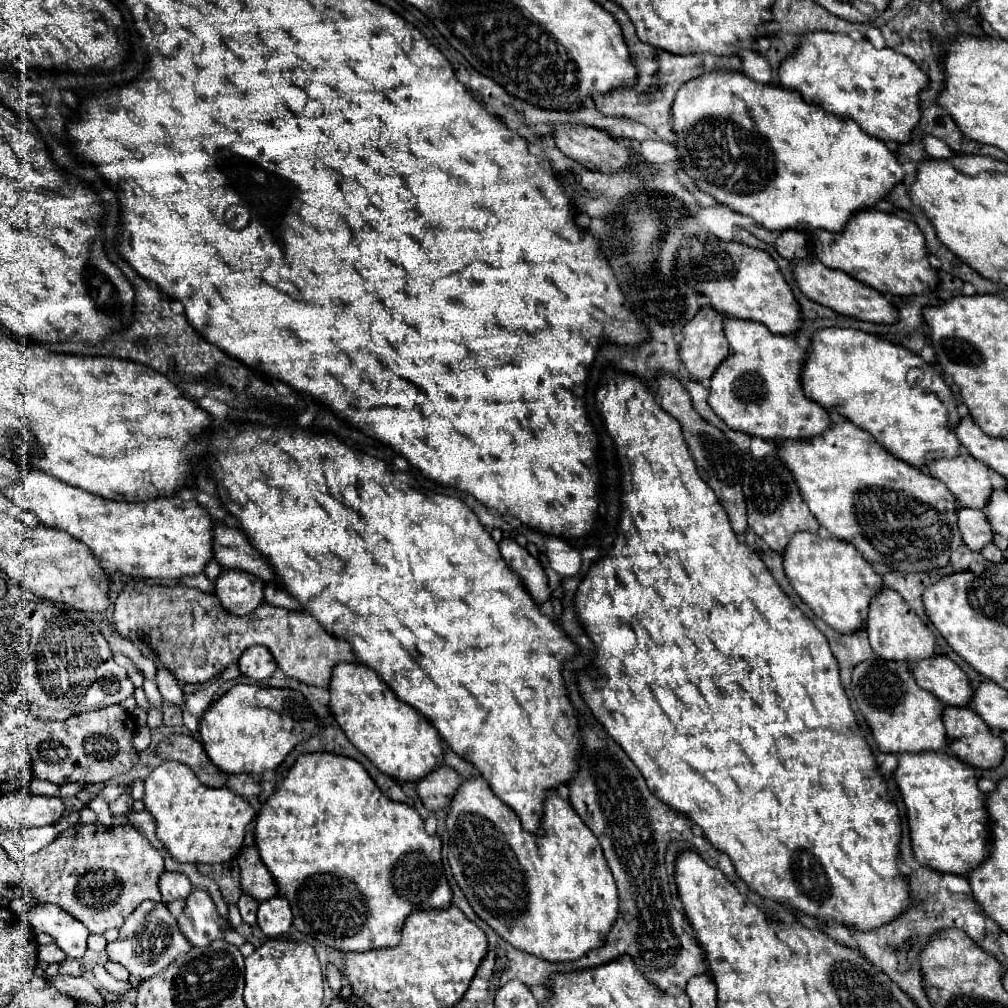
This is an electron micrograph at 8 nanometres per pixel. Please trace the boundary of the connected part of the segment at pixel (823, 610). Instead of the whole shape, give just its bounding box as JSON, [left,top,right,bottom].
[784,533,884,635]

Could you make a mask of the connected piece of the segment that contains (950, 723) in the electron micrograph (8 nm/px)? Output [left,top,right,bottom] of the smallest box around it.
[944,707,1006,769]

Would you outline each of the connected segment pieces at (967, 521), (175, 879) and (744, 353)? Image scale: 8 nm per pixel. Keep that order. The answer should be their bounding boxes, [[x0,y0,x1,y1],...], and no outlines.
[[958,507,994,551],[158,871,192,903],[708,317,830,441]]

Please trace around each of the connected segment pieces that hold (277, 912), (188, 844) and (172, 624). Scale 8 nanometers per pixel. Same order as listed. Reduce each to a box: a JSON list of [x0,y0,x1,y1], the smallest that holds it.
[[258,895,292,937],[144,761,254,863],[114,583,358,687]]

